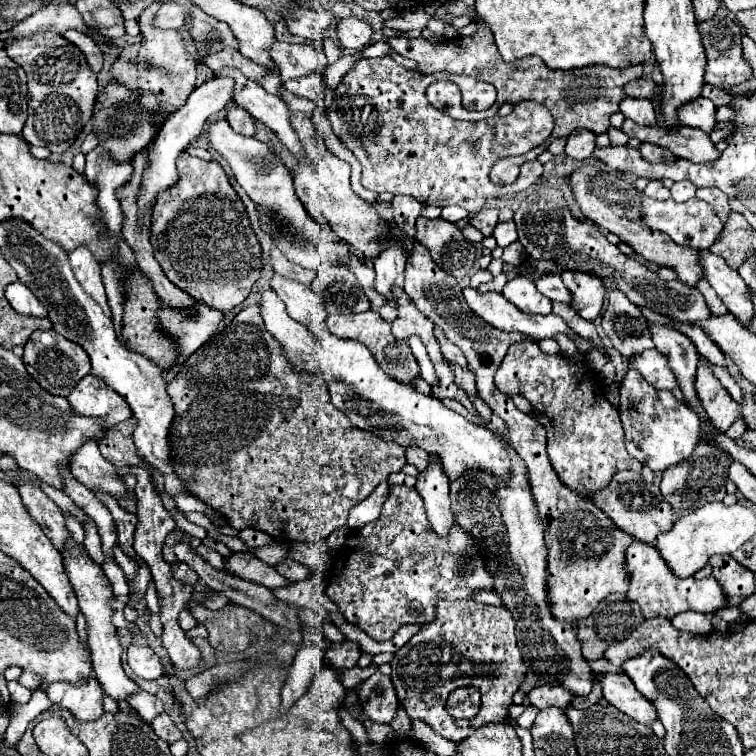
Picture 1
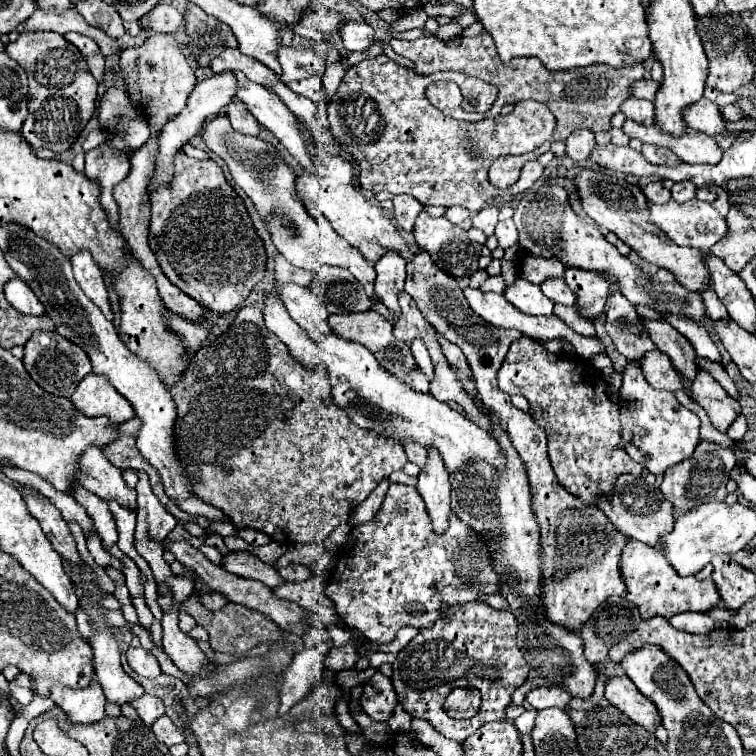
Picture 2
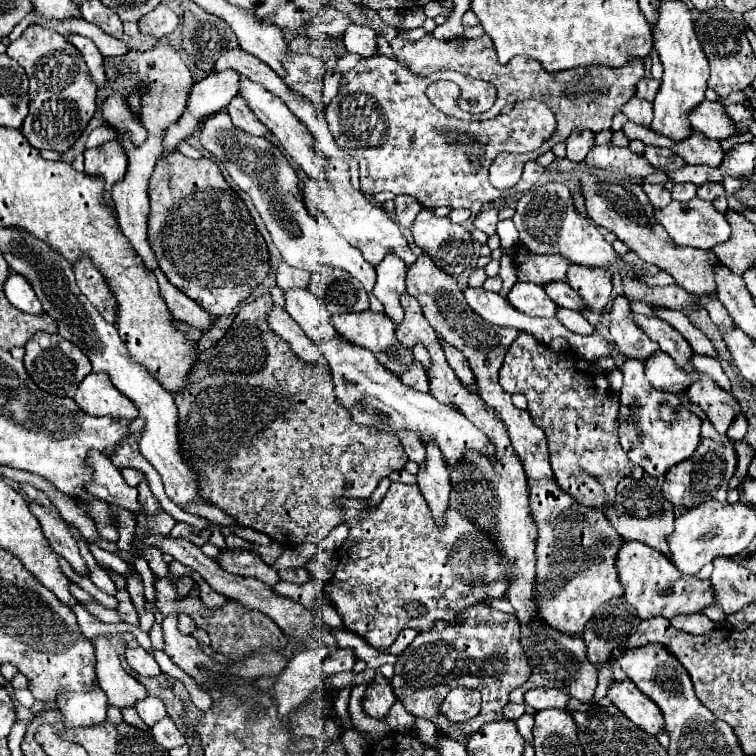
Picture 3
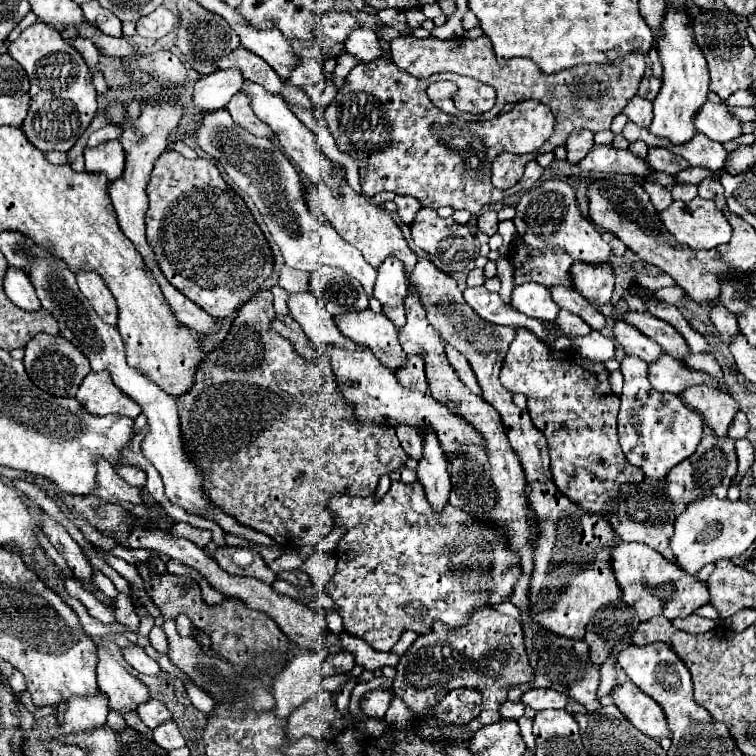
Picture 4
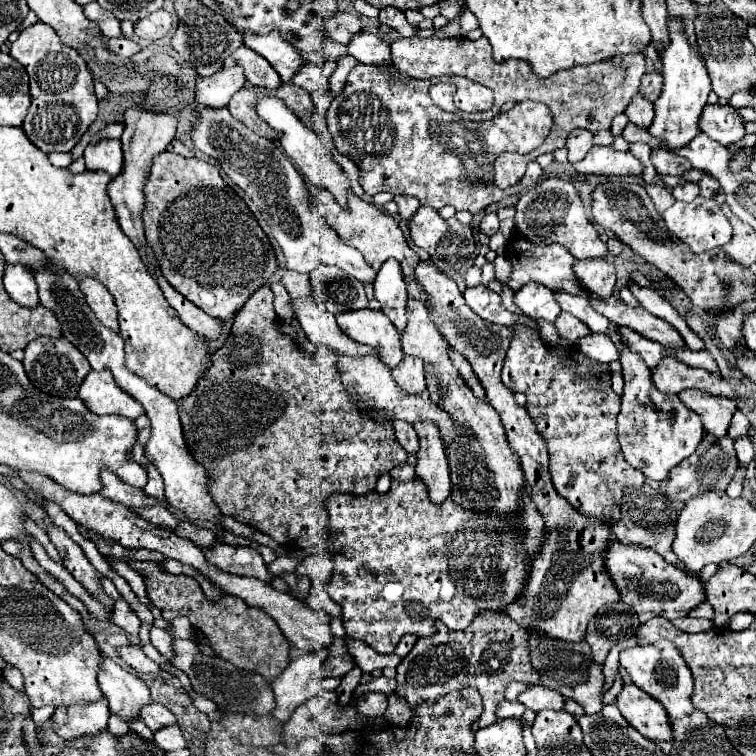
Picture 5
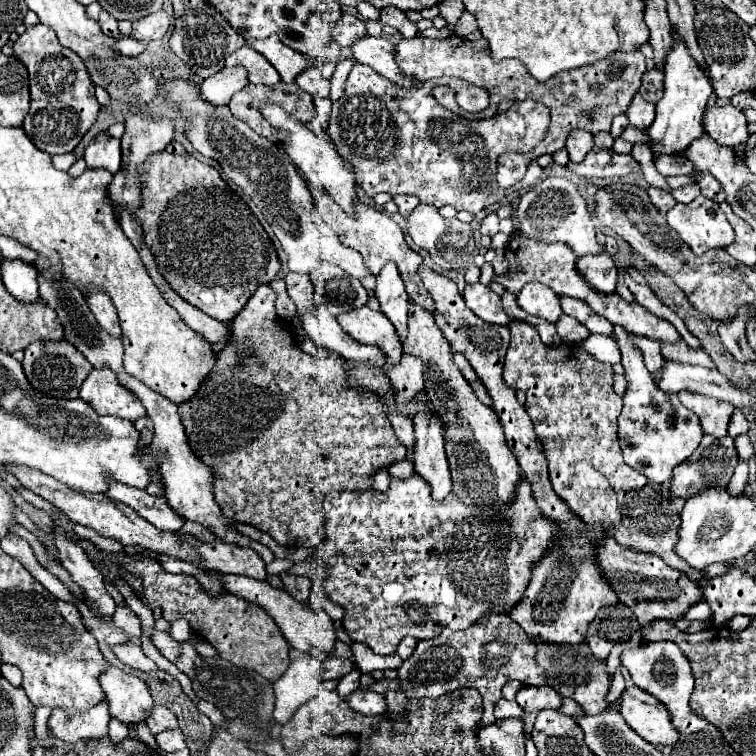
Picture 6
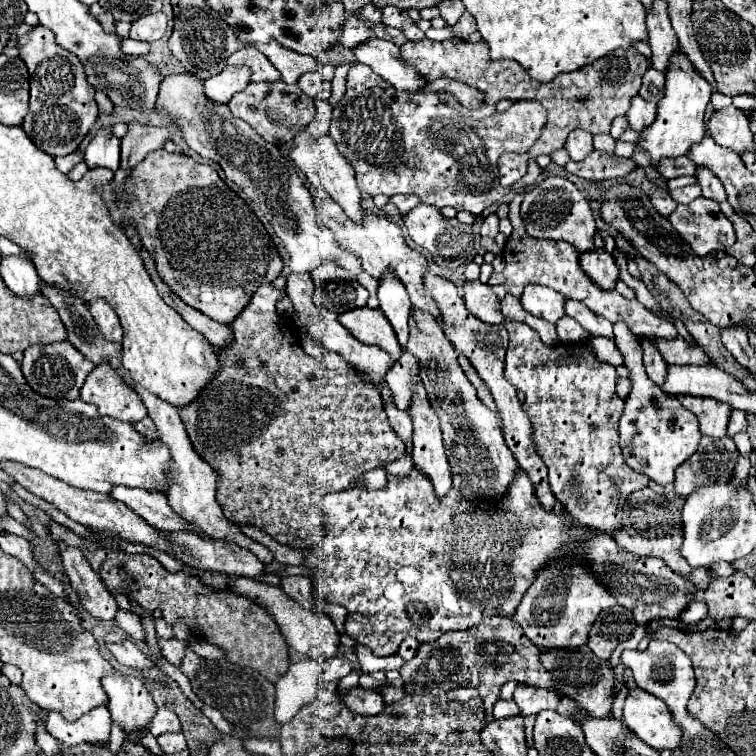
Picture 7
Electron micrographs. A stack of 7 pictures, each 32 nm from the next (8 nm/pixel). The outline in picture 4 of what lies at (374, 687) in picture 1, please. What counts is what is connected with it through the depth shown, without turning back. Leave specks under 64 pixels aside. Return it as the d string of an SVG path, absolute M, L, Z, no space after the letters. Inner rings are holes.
M376 688L376 690L370 690L364 694L362 698L362 712L370 718L384 718L386 710L390 708L394 700L394 694L388 690L388 688Z

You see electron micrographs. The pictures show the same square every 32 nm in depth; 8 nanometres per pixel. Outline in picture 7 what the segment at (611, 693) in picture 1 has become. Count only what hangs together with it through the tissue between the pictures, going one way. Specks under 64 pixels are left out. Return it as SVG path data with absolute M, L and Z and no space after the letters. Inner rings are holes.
M642 688L628 690L622 718L638 738L656 750L674 750L680 744L682 732L674 724L668 706L656 696L646 694Z

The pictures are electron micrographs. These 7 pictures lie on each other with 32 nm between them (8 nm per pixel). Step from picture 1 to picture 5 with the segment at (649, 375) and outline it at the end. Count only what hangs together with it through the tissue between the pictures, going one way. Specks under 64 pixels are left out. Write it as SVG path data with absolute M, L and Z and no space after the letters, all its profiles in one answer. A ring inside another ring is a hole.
M662 356L660 364L652 368L652 384L660 392L670 394L680 394L684 388L700 388L716 396L726 396L732 400L736 398L736 392L728 386L728 382L720 374L690 368L672 356Z

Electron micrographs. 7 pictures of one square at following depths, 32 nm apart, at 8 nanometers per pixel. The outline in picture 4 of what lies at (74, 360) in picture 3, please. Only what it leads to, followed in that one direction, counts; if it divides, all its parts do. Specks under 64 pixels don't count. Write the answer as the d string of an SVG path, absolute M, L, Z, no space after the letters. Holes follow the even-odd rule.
M36 334L28 344L26 344L26 356L24 356L24 366L30 376L30 380L42 388L48 394L54 396L74 396L80 382L90 374L90 362L88 358L68 340L62 336L50 336L50 334Z

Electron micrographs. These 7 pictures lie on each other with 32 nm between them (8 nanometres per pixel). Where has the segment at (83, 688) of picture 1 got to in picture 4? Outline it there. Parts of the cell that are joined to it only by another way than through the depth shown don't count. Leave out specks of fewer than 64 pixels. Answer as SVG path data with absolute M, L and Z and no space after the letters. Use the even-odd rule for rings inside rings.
M98 692L96 696L72 696L66 702L56 706L60 712L60 732L78 732L78 730L92 730L106 724L108 716L108 698Z

